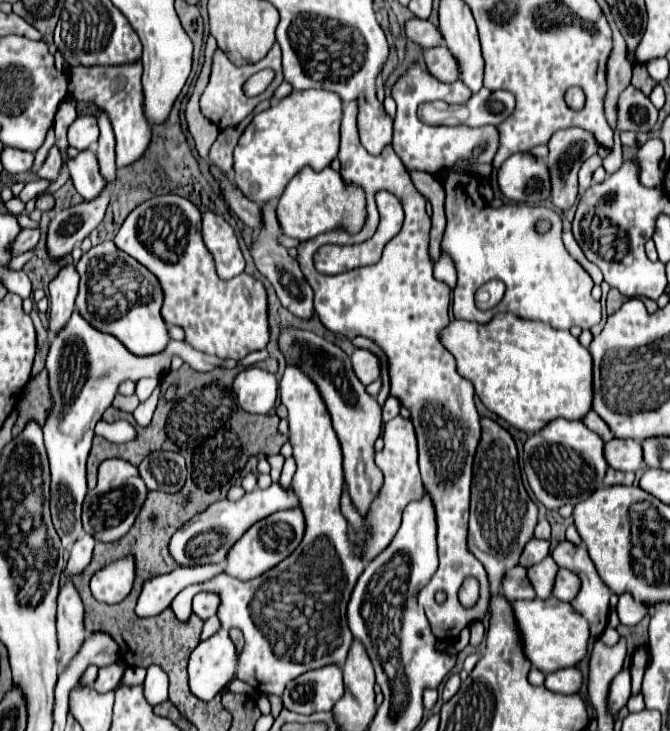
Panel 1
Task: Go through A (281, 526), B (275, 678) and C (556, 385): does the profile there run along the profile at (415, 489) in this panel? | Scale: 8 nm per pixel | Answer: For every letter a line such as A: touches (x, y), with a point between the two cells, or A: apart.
A: apart
B: touches (346, 518)
C: apart

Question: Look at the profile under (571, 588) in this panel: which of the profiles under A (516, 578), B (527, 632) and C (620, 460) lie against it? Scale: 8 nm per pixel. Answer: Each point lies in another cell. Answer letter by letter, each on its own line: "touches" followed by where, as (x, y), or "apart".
A: apart
B: touches (560, 600)
C: apart

